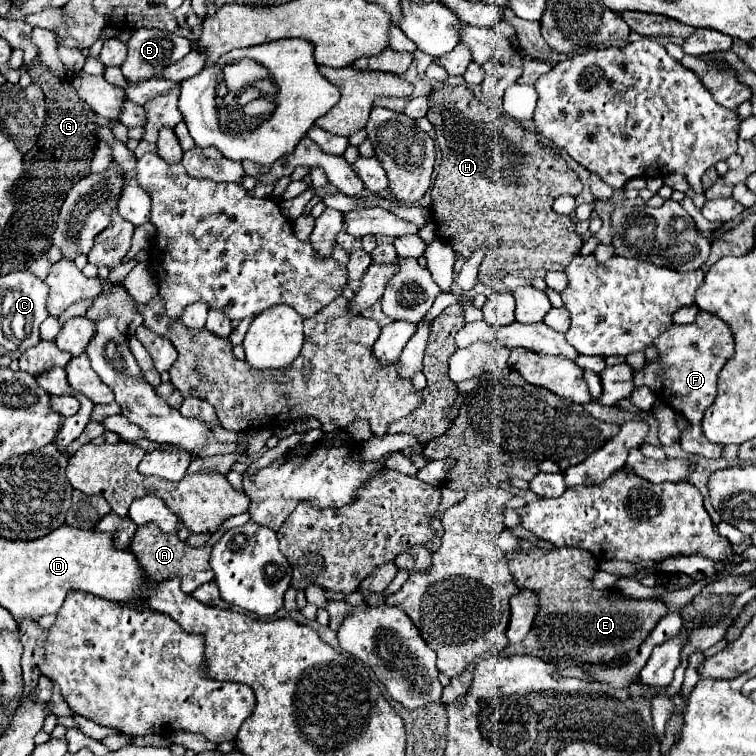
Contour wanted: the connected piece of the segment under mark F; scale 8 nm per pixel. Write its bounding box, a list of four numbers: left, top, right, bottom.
[635,312,733,459]

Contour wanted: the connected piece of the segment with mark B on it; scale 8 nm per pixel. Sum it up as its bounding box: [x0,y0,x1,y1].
[121,28,191,82]

